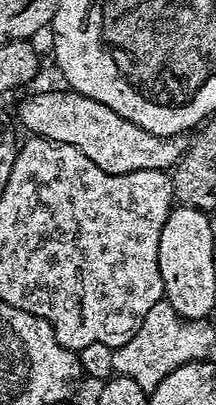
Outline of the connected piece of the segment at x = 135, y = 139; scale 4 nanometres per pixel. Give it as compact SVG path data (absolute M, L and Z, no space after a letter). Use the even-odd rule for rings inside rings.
M67 88L44 90L41 94L30 95L20 106L18 122L21 127L24 125L29 130L29 135L78 148L90 156L90 160L94 160L102 172L111 174L143 170L168 172L180 161L186 149L183 137L154 136L154 132L146 132L146 128L138 128L138 124L130 124L130 120L118 116L114 108L106 108L106 104L98 104L98 100L90 100L90 96L82 96L77 90Z

